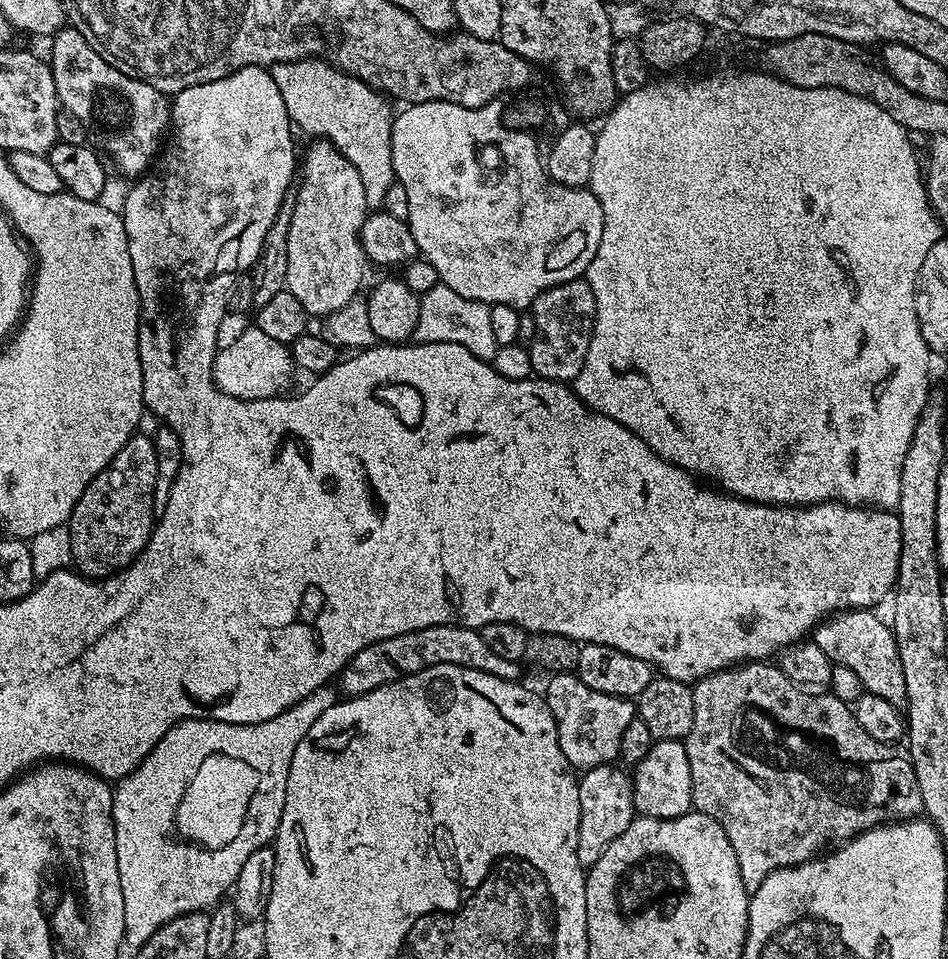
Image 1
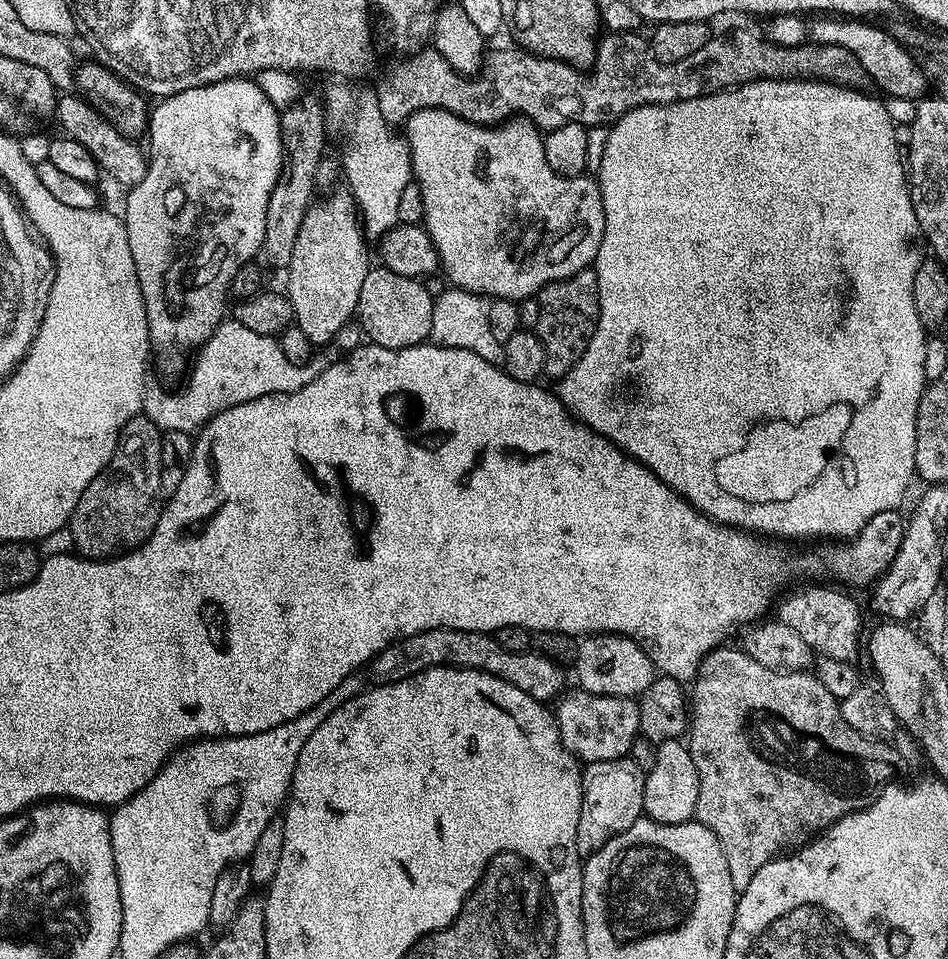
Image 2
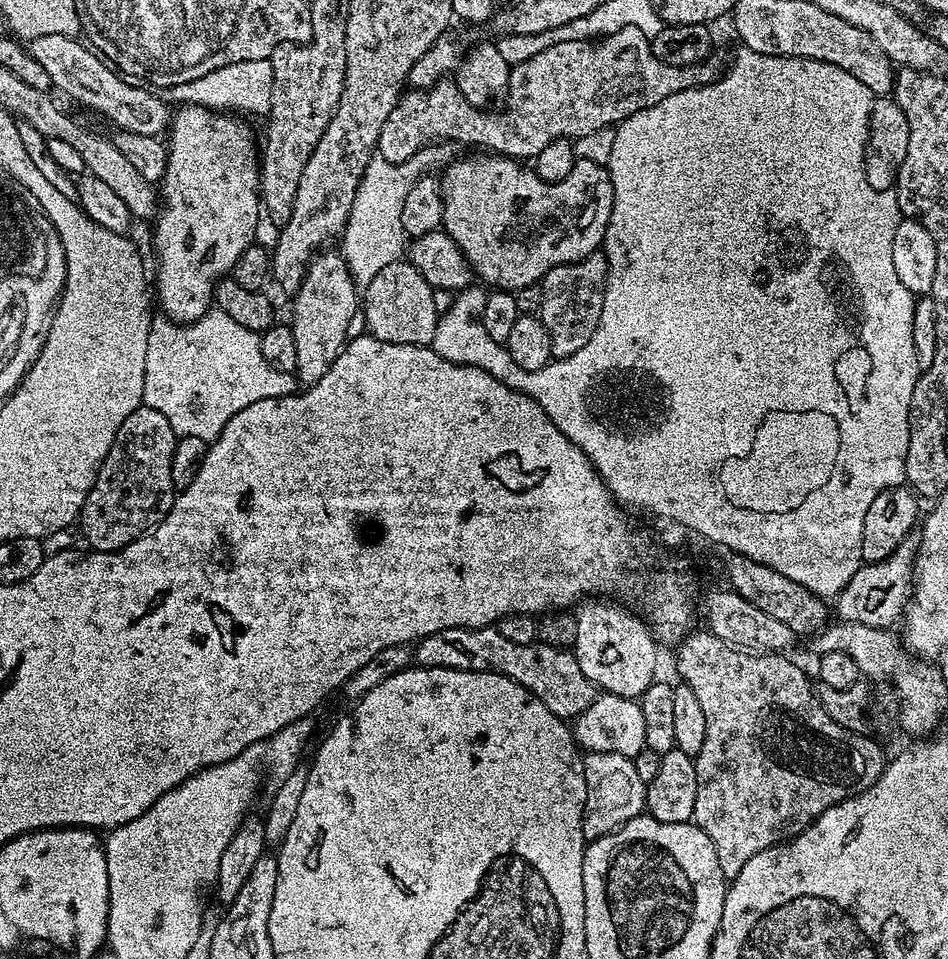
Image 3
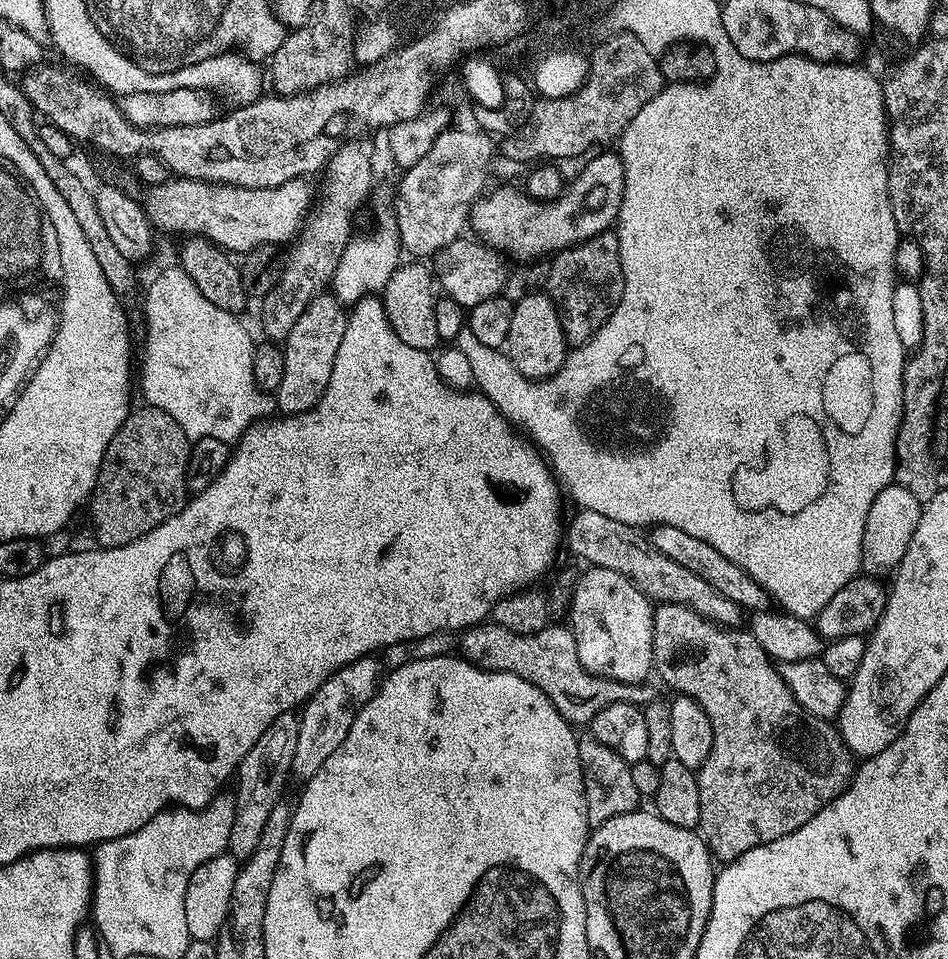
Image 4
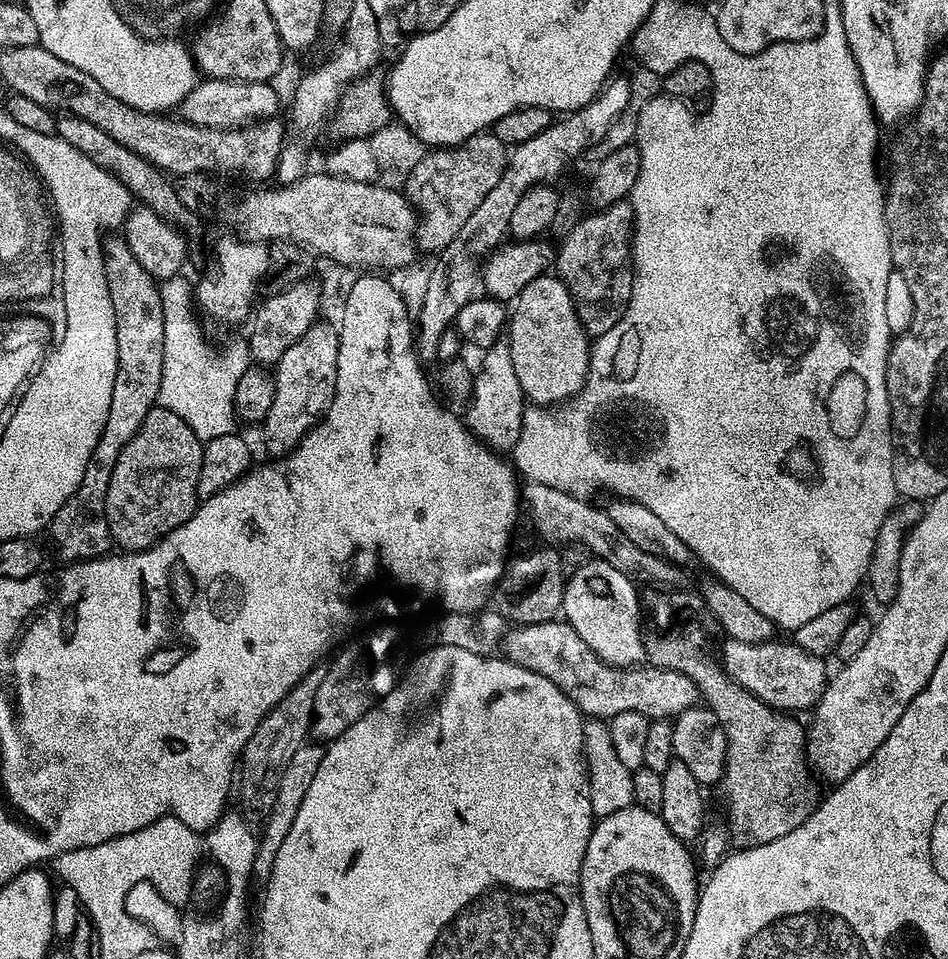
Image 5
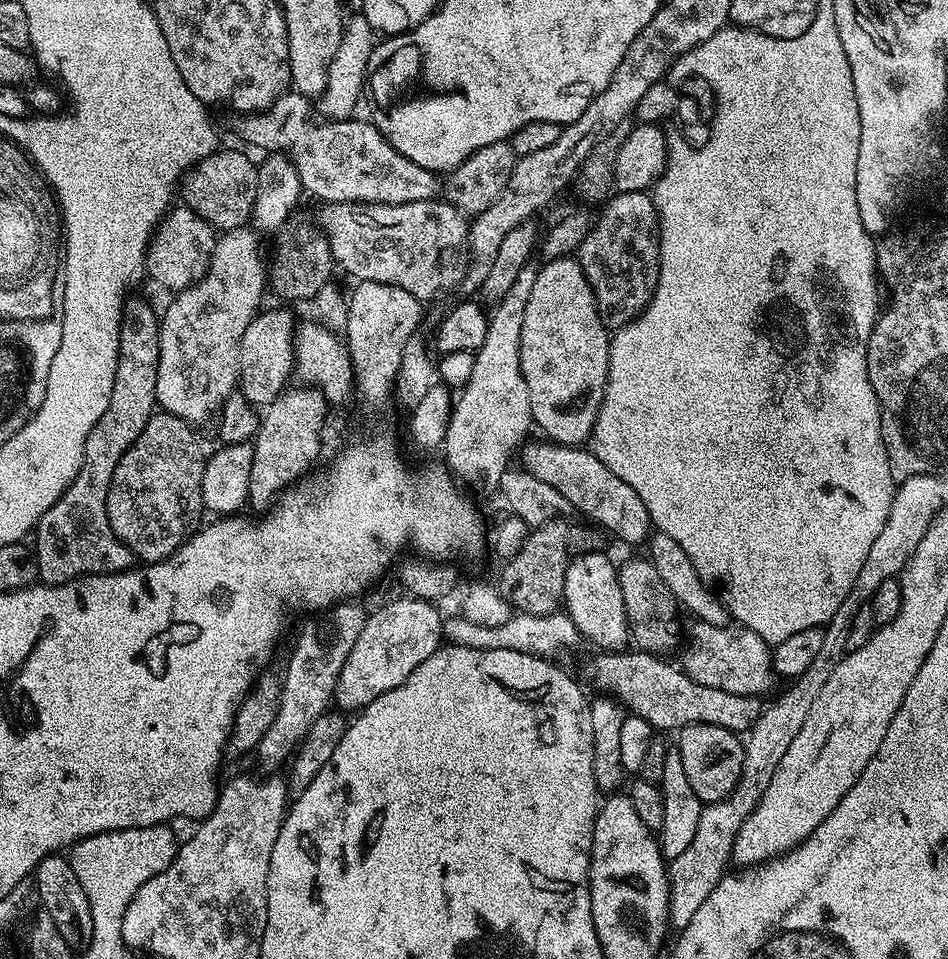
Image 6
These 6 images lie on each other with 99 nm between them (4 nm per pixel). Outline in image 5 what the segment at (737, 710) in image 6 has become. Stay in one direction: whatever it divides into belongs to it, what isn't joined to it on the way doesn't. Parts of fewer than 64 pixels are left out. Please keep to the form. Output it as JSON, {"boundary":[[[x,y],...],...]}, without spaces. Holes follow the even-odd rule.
{"boundary":[[[560,618],[505,631],[502,656],[526,670],[534,670],[534,674],[542,674],[542,678],[550,678],[550,682],[554,682],[554,686],[558,686],[558,690],[578,706],[581,714],[593,720],[607,722],[614,714],[626,714],[626,710],[634,710],[634,714],[642,714],[650,722],[672,720],[678,714],[697,707],[701,699],[694,682],[674,670],[651,666],[614,668],[602,662],[594,650],[578,638],[576,631]]]}

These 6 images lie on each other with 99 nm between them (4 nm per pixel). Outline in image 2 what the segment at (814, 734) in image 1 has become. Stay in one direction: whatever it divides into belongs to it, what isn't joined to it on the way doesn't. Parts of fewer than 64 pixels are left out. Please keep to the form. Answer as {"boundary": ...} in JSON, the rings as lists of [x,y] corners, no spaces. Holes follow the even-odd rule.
{"boundary":[[[721,646],[713,650],[694,674],[696,689],[690,692],[690,727],[686,733],[686,743],[690,754],[694,758],[694,766],[698,770],[698,806],[695,819],[707,826],[716,835],[722,850],[726,854],[726,866],[730,870],[730,880],[734,882],[737,894],[744,892],[750,886],[750,878],[766,866],[766,862],[776,859],[777,856],[804,847],[809,840],[820,835],[825,828],[829,828],[838,818],[851,812],[857,812],[872,803],[880,794],[885,784],[893,783],[896,772],[896,763],[900,756],[891,747],[891,743],[883,740],[873,740],[871,736],[864,736],[840,713],[840,701],[818,682],[818,678],[811,671],[785,672],[778,668],[767,668],[762,662],[754,662],[739,647]]]}

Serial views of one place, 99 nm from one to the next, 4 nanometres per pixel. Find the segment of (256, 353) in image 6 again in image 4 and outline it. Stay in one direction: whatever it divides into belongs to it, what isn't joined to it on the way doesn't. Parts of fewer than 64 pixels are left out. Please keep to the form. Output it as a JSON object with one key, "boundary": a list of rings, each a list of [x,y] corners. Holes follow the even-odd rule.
{"boundary":[[[371,139],[345,140],[332,155],[322,173],[324,197],[313,203],[311,212],[299,236],[287,249],[278,282],[262,298],[260,324],[269,341],[283,342],[294,330],[294,322],[302,318],[302,310],[310,306],[314,297],[321,295],[331,285],[332,276],[342,259],[349,241],[354,236],[352,215],[372,192]],[[293,247],[293,248],[292,248]],[[292,248],[292,249],[291,249]]]}

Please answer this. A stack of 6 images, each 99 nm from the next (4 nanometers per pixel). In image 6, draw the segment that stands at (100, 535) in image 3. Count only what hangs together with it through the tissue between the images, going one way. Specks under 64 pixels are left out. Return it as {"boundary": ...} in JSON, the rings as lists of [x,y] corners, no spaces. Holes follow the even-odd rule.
{"boundary":[[[157,410],[152,413],[142,434],[138,434],[130,450],[122,454],[118,470],[114,470],[114,478],[110,482],[106,498],[106,514],[110,518],[114,534],[132,551],[137,561],[158,564],[168,556],[173,556],[201,523],[200,515],[205,515],[206,509],[202,502],[202,470],[206,452],[200,449],[200,444],[192,432],[195,432],[193,425],[187,424],[182,418]]]}

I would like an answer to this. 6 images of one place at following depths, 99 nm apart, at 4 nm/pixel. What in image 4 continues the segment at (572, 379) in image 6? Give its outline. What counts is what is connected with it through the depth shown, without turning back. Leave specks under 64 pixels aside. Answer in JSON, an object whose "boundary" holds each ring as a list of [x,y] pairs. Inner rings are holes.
{"boundary":[[[528,290],[523,294],[525,296],[514,303],[510,330],[507,331],[502,348],[507,352],[508,360],[514,362],[514,366],[523,376],[534,382],[544,382],[549,376],[555,376],[558,369],[564,367],[570,345],[564,337],[558,310],[547,291]]]}

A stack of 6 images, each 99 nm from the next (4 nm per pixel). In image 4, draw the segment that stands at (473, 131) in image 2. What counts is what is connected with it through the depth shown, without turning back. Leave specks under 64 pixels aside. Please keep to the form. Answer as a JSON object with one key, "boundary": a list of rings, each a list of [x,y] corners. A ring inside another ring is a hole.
{"boundary":[[[600,150],[592,155],[583,161],[584,169],[573,180],[571,177],[567,181],[564,192],[557,200],[536,200],[519,187],[496,188],[492,193],[489,191],[481,195],[472,206],[470,228],[489,248],[523,262],[551,257],[563,248],[586,242],[586,238],[594,238],[594,234],[609,231],[615,225],[622,206],[622,158],[616,150]]]}

